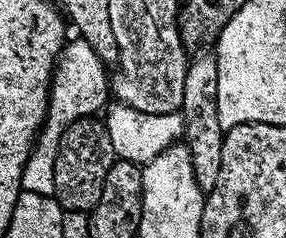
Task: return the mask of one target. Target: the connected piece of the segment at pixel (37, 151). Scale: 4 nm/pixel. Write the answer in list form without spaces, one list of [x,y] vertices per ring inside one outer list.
[[[74,38],[67,41],[56,68],[52,74],[51,90],[48,98],[48,113],[44,124],[36,137],[26,166],[23,167],[20,187],[23,191],[54,194],[54,166],[56,165],[58,146],[61,136],[70,122],[78,117],[93,116],[100,113],[107,100],[110,100],[110,78],[106,74],[105,61],[94,51],[85,39]]]

